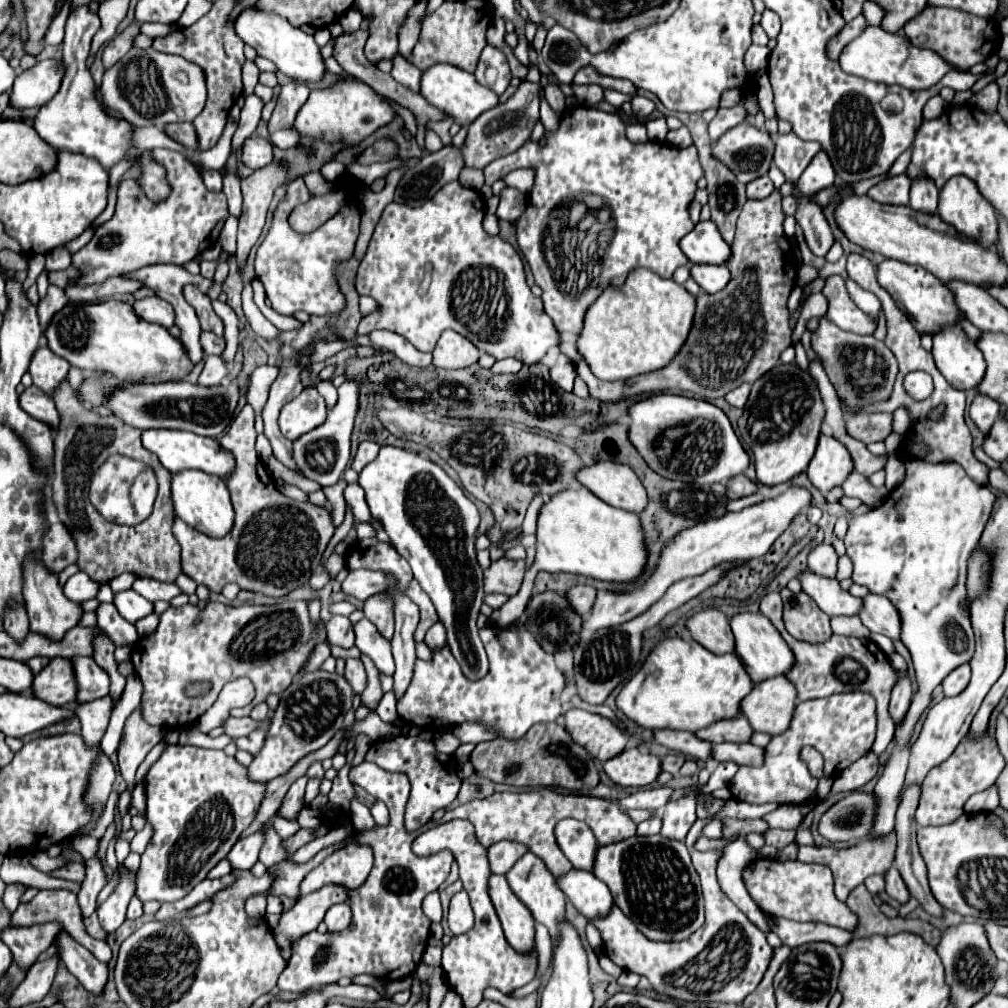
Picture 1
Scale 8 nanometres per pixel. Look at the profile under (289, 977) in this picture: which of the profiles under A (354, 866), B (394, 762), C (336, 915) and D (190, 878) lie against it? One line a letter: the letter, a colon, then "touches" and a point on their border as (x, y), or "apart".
A: touches (372, 864)
B: touches (384, 768)
C: touches (350, 922)
D: apart

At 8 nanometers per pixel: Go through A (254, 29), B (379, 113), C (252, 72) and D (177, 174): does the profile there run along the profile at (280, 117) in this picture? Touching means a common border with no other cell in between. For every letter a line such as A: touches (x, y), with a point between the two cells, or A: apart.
A: touches (300, 81)
B: touches (300, 106)
C: apart
D: apart

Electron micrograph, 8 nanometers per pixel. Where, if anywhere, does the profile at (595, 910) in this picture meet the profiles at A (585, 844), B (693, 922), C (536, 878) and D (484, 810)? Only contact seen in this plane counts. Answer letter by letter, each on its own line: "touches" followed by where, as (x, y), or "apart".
A: touches (581, 869)
B: touches (606, 885)
C: touches (560, 888)
D: touches (564, 872)

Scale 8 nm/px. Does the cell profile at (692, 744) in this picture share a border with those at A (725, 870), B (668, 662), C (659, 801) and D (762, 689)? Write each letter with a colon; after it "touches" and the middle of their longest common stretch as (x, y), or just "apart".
A: apart
B: touches (674, 729)
C: apart
D: apart

